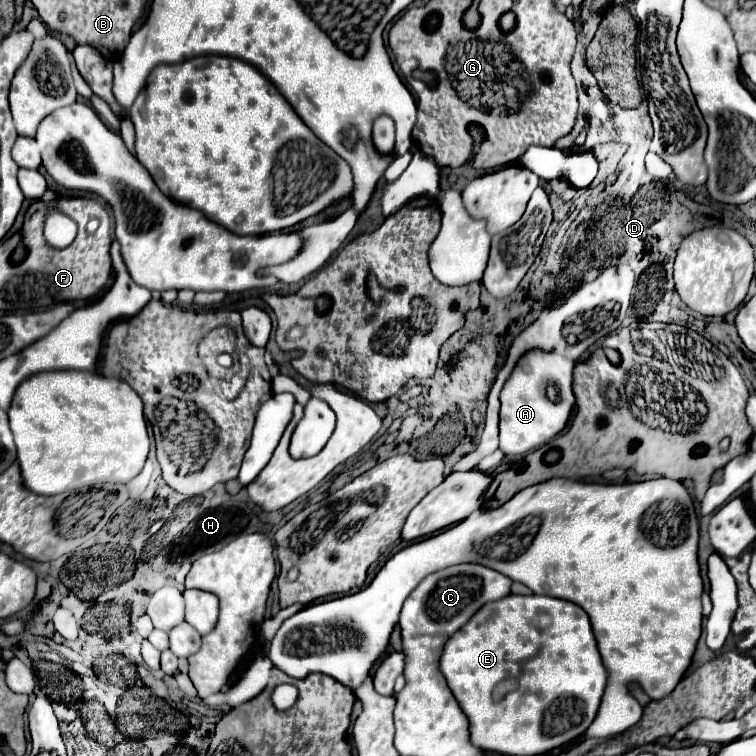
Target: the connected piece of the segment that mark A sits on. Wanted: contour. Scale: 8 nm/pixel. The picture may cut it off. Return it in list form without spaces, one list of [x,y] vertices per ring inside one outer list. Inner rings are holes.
[[[530,351],[518,361],[500,393],[500,451],[504,455],[526,455],[530,451],[536,451],[564,429],[574,405],[568,373],[572,369],[574,361],[542,351]],[[552,373],[558,373],[558,401],[552,401],[546,391],[548,385],[554,383]]]

